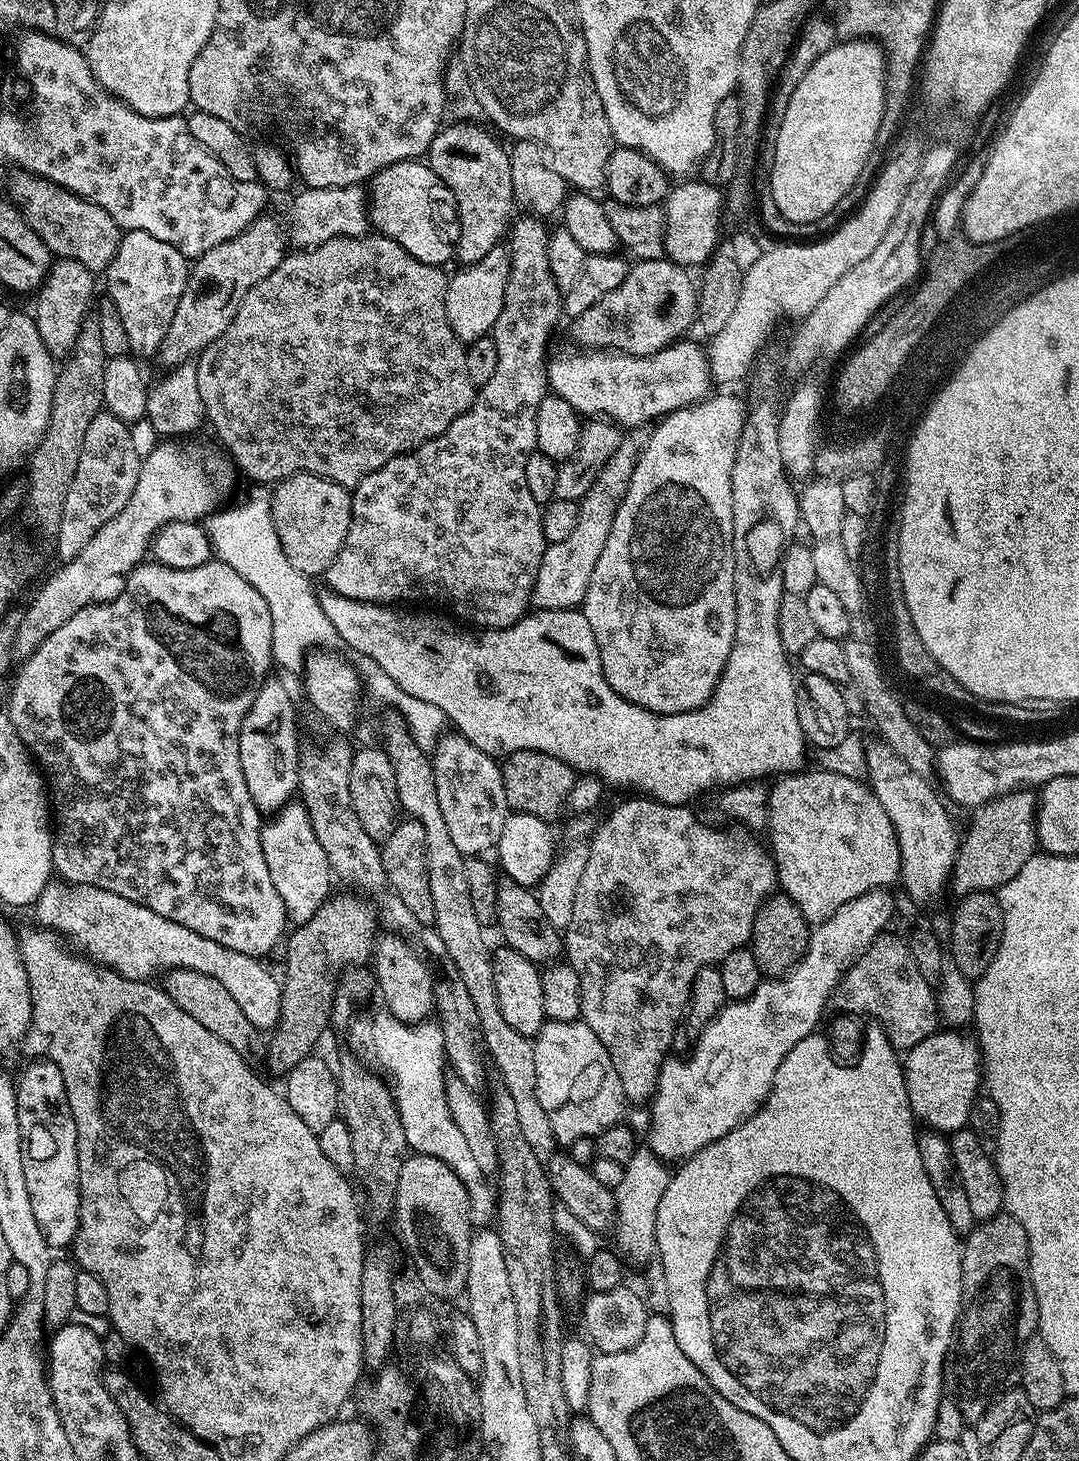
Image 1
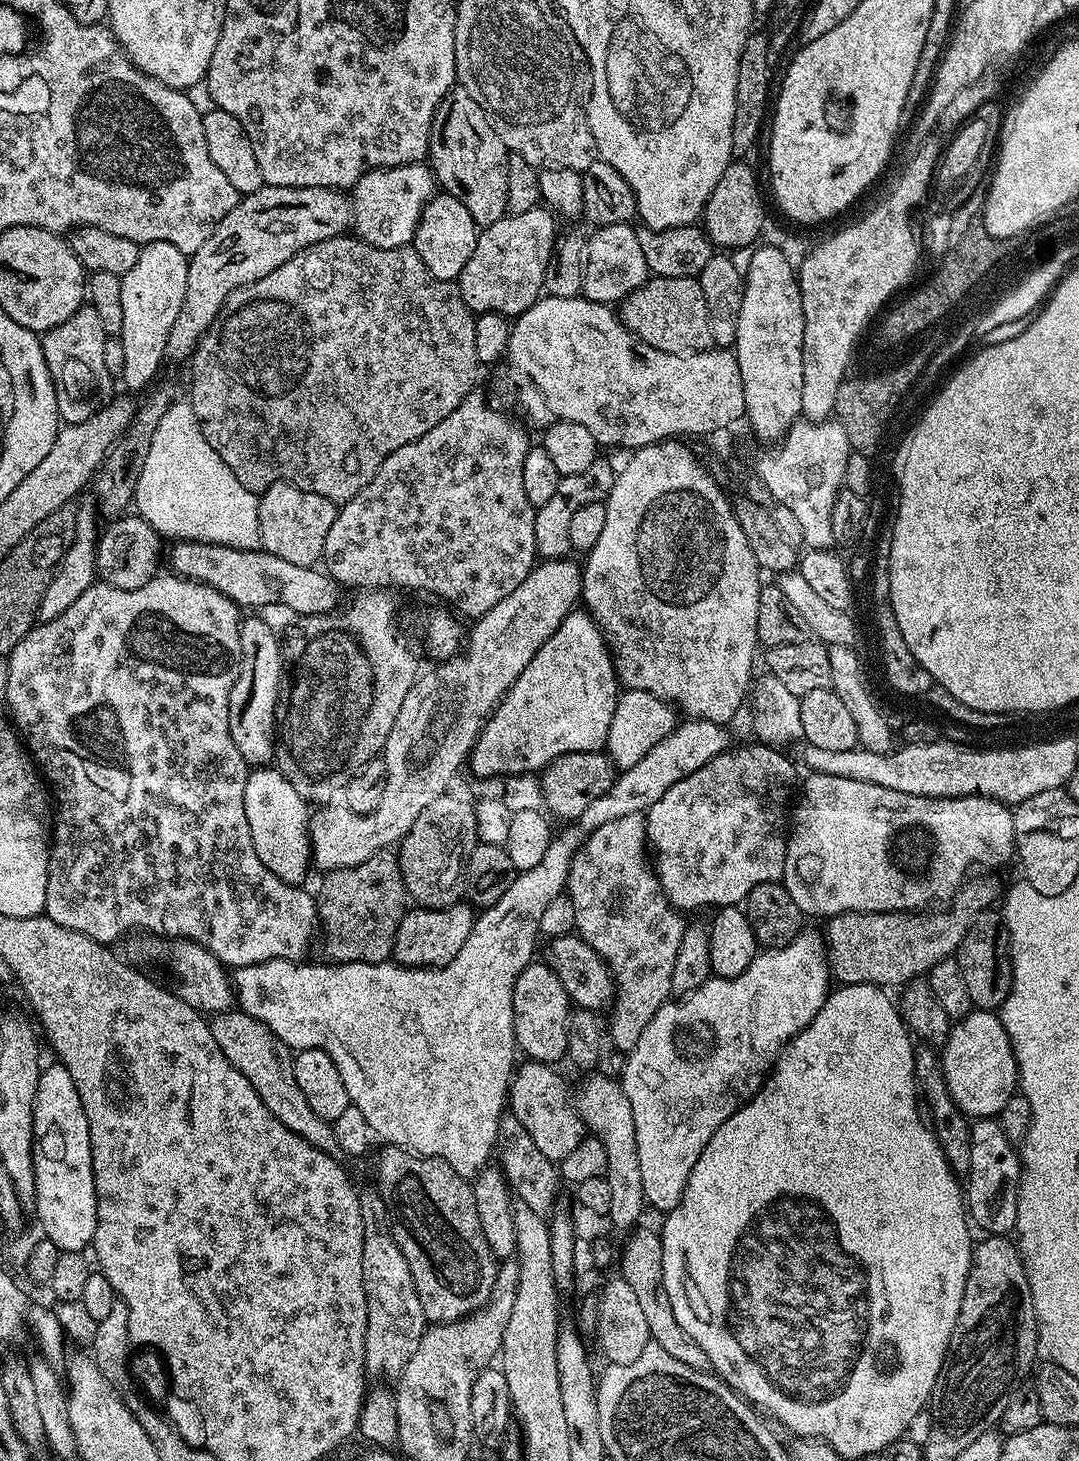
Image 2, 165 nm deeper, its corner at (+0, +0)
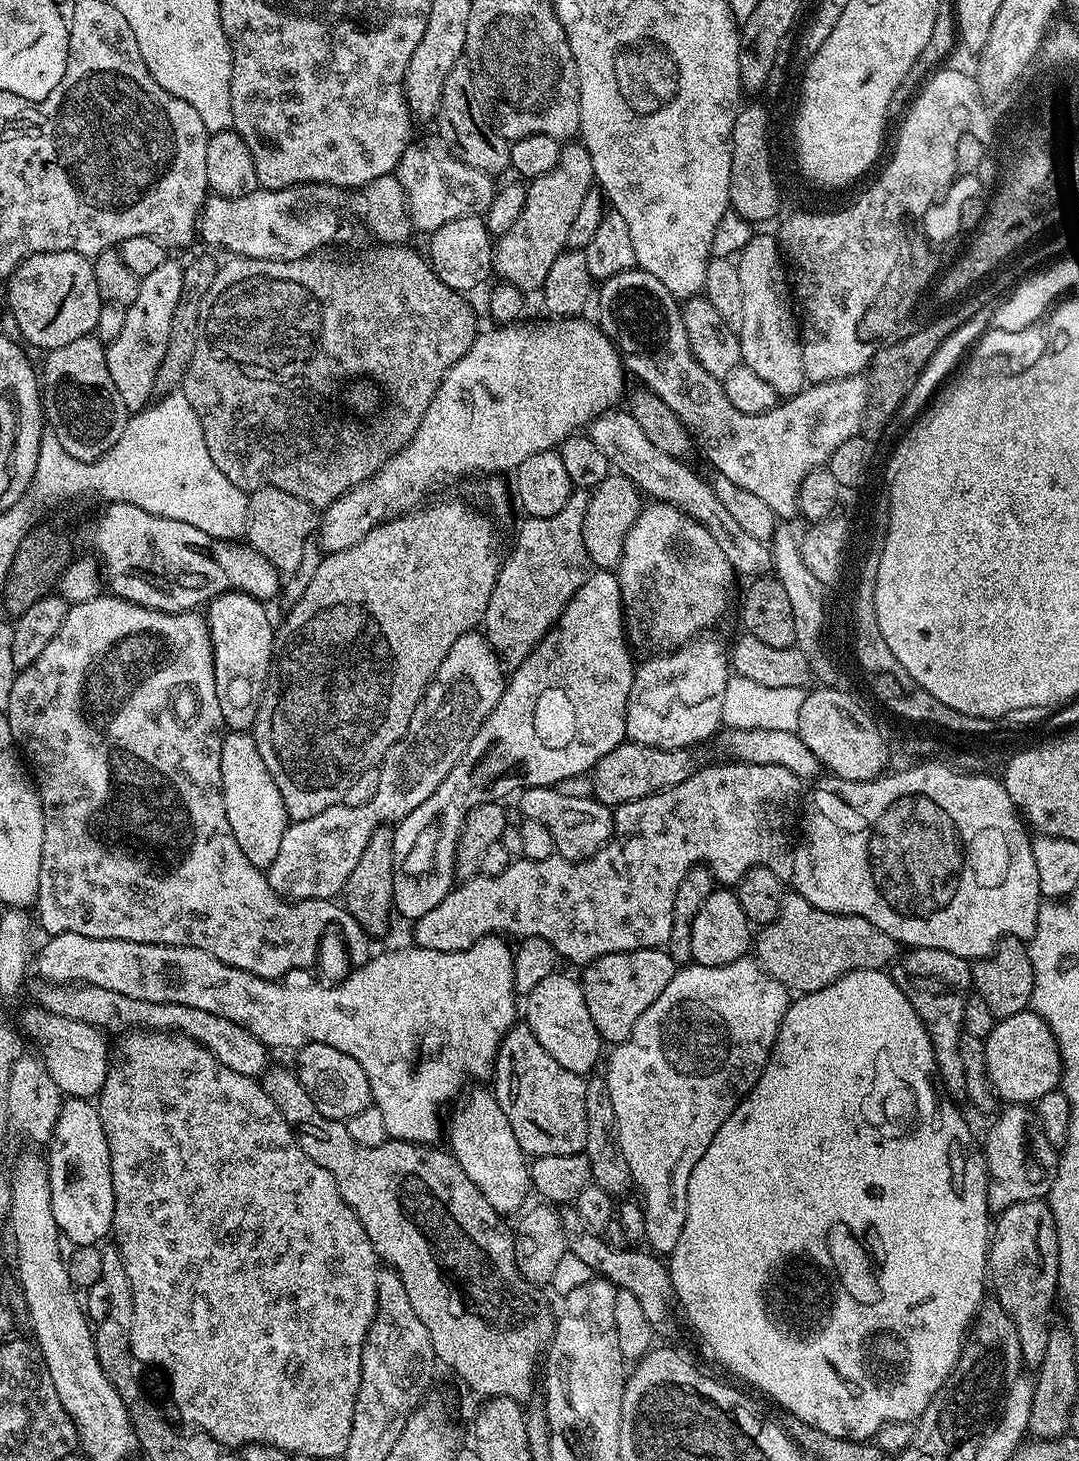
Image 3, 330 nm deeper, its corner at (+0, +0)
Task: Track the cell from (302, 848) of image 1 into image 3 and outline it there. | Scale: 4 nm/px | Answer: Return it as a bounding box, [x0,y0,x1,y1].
[222,731,289,870]

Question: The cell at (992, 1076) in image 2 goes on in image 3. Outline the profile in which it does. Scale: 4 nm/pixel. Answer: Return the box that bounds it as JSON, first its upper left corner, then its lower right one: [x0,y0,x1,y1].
[985,1010,1061,1105]

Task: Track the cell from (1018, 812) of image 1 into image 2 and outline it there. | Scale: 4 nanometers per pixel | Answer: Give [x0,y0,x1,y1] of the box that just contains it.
[822,874,1002,990]

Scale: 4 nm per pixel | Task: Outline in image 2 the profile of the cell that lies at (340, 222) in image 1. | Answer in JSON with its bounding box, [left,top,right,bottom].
[352,163,437,248]

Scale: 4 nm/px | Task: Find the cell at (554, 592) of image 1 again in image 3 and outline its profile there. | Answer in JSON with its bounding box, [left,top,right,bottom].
[266,631,506,901]

